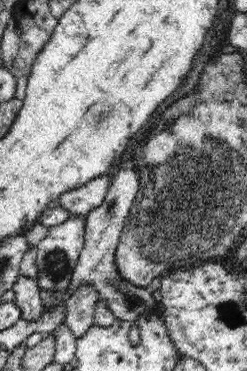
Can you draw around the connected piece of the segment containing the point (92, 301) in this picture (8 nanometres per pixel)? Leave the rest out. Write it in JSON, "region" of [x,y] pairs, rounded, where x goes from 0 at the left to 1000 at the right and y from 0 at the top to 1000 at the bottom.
{"region":[[[372,765],[320,768],[312,782],[287,790],[287,801],[263,811],[263,871],[291,889],[308,914],[332,908],[381,873],[381,833],[405,806],[397,782]]]}

